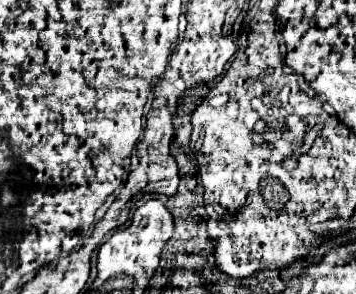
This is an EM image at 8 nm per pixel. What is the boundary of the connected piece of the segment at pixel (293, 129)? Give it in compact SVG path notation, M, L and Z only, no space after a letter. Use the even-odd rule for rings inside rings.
M297 116L289 118L286 129L288 130L288 139L293 146L299 146L302 143L302 136L307 131L307 124L298 120Z

